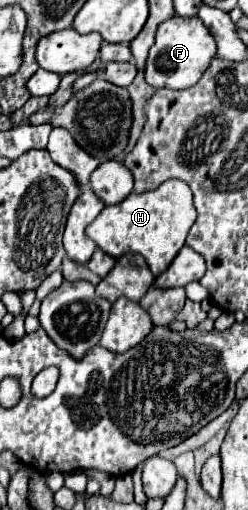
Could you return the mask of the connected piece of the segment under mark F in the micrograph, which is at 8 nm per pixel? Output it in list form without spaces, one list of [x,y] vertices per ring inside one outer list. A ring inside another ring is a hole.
[[[175,16],[159,24],[157,28],[155,44],[151,46],[145,62],[145,82],[153,88],[171,88],[171,90],[191,88],[201,80],[203,72],[207,70],[215,54],[217,54],[217,42],[197,16],[195,18]]]

